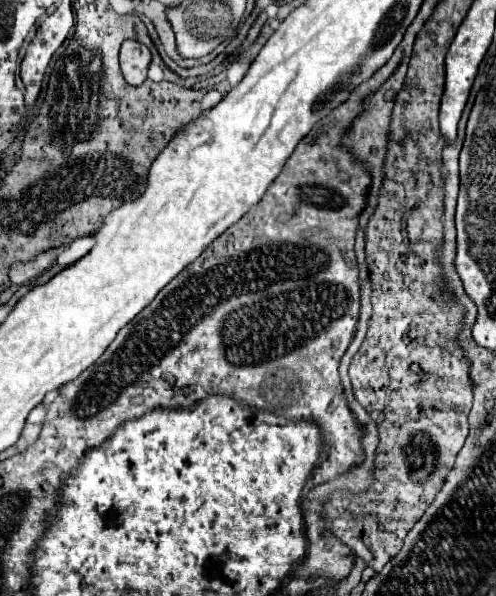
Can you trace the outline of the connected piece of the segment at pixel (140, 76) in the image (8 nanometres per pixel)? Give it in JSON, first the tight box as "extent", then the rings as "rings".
{"extent":[120,41,152,85],"rings":[[[124,41],[120,47],[120,67],[124,73],[124,79],[130,85],[142,85],[146,81],[146,73],[150,67],[152,55],[150,49],[138,41]]]}

